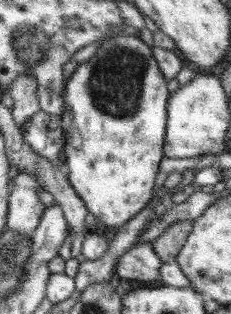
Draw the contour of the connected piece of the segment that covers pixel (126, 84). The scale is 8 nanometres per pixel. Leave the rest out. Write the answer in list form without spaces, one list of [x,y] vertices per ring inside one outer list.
[[[118,34],[101,42],[88,61],[76,67],[66,80],[65,108],[60,116],[64,128],[64,155],[68,167],[69,184],[84,201],[88,212],[106,226],[120,229],[124,223],[148,205],[156,190],[154,181],[159,172],[167,123],[167,80],[160,72],[152,50],[137,36]]]

